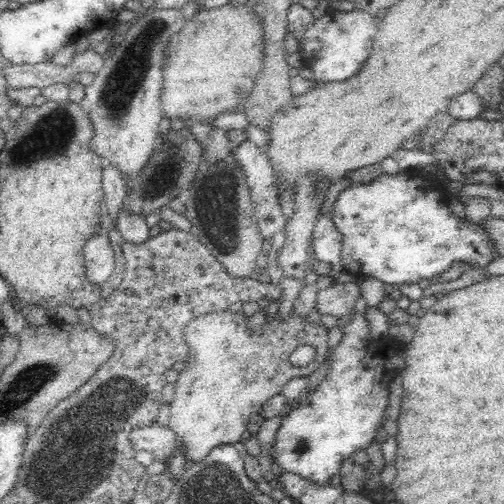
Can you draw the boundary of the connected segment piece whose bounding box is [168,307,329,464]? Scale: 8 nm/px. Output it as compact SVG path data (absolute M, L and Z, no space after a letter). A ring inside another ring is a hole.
M230 308L225 311L220 311L217 313L211 312L203 315L198 315L186 328L184 328L184 340L188 345L189 354L191 354L191 361L184 365L183 370L180 372L177 381L174 383L174 394L173 399L169 402L169 413L171 414L168 426L174 433L176 433L176 452L178 451L178 446L181 447L182 444L186 446L186 460L188 464L192 462L200 462L205 456L208 456L208 453L212 450L212 448L216 448L222 444L234 444L234 442L240 441L240 436L242 433L246 431L246 426L248 426L248 422L250 422L250 418L254 416L254 414L259 414L261 411L262 405L273 396L281 393L281 389L283 386L286 386L290 380L293 378L298 378L298 376L309 376L316 370L320 368L320 366L326 360L326 352L328 349L328 332L326 326L323 324L310 324L306 319L306 315L296 315L296 313L288 314L288 318L286 320L272 320L272 322L268 322L268 324L264 324L262 328L260 328L260 336L258 334L254 334L252 330L248 330L246 328L246 324L248 322L248 316L244 315L242 310L238 308ZM300 344L309 344L316 349L316 356L307 366L294 366L288 361L288 357Z

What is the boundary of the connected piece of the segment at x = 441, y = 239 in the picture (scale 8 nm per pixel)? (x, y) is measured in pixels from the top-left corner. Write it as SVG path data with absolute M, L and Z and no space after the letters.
M398 170L394 174L385 174L384 172L372 180L368 184L355 184L346 188L343 192L340 192L337 196L336 202L333 204L334 210L332 211L332 221L336 225L336 229L342 233L342 251L341 259L343 267L352 274L364 274L364 276L372 277L382 281L384 284L400 285L400 284L416 284L423 278L434 278L439 276L443 272L446 272L454 264L454 262L466 262L470 266L486 266L490 264L492 259L498 257L499 254L491 248L491 235L488 231L480 225L480 223L472 224L467 219L457 218L450 210L448 206L448 192L444 190L444 186L440 186L440 182L436 180L428 180L428 178L422 178L422 176L410 176L402 170Z

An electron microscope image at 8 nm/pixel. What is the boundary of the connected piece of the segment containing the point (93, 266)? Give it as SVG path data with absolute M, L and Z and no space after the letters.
M108 233L92 235L84 246L83 254L88 281L100 285L112 276L116 260Z

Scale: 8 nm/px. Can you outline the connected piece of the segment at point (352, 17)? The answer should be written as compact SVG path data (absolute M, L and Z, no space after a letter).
M293 3L287 14L287 31L298 39L303 64L312 68L317 82L342 82L354 76L372 52L377 35L377 19L360 9L352 12L331 10L318 19L313 19L311 12L299 3Z

